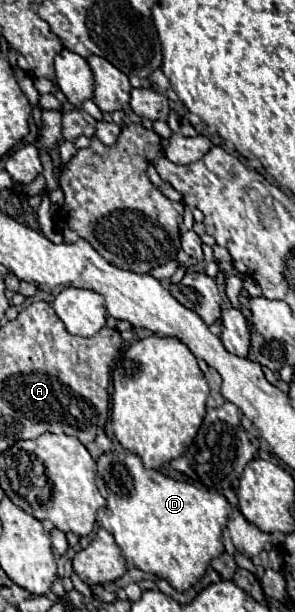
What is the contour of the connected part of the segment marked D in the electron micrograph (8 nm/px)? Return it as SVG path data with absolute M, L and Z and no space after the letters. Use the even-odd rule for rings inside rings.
M131 451L91 453L97 461L97 487L107 499L107 505L97 511L97 525L115 537L127 563L169 579L177 591L187 591L201 579L209 561L223 553L221 529L231 513L227 499L203 485L177 481L157 469L145 469Z

